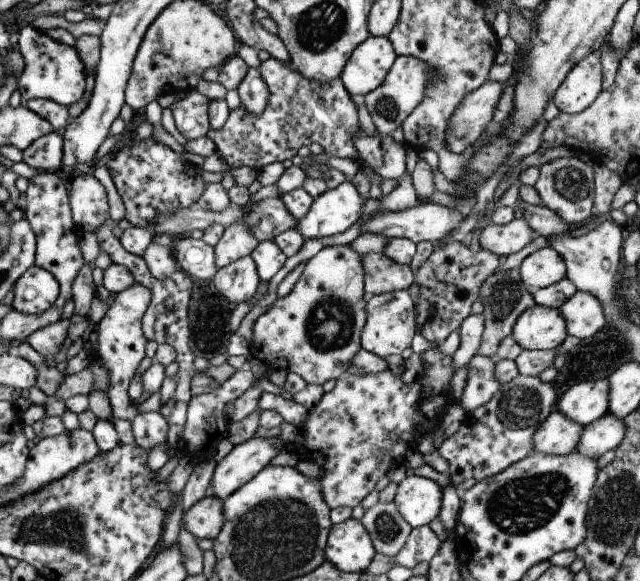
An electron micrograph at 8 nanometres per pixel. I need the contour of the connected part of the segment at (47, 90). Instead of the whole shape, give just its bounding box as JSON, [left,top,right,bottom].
[16,25,85,107]

